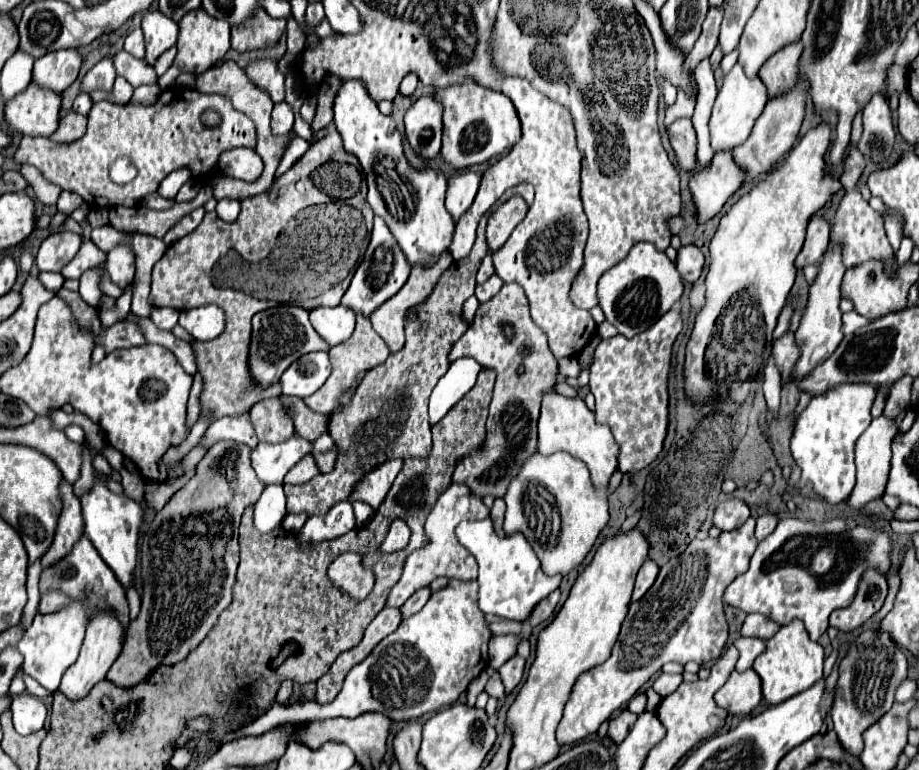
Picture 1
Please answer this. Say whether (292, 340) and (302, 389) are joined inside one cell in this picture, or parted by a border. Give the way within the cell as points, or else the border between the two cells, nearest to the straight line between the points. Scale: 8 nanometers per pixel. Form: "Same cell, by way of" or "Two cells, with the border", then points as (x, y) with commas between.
Two cells, with the border (280, 384), (281, 375), (289, 368), (293, 361), (307, 353), (317, 351), (328, 352)

